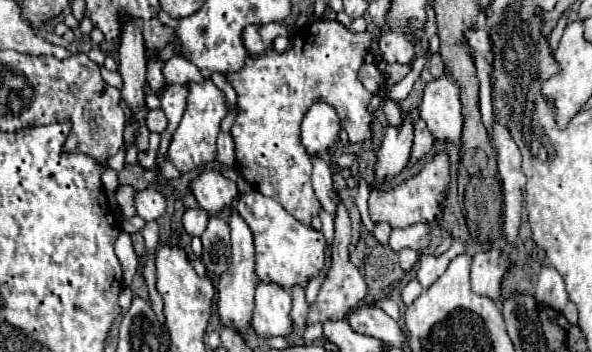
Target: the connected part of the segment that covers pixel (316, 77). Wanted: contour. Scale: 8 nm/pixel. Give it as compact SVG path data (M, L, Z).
M315 21L315 23L301 27L293 35L291 51L287 53L267 51L265 55L257 55L257 57L249 55L245 67L239 73L227 75L231 87L237 93L237 107L239 107L239 115L231 129L231 135L235 141L237 169L259 193L279 201L301 223L309 225L311 217L319 213L319 201L315 199L315 193L311 187L311 161L309 161L307 151L303 149L301 133L299 133L303 113L307 113L307 109L317 99L323 99L335 107L341 119L341 125L349 133L351 143L365 143L373 139L371 123L375 117L369 111L369 101L373 93L363 87L363 83L357 77L357 71L363 65L363 59L375 41L377 41L377 35L371 31L353 33L339 21Z

